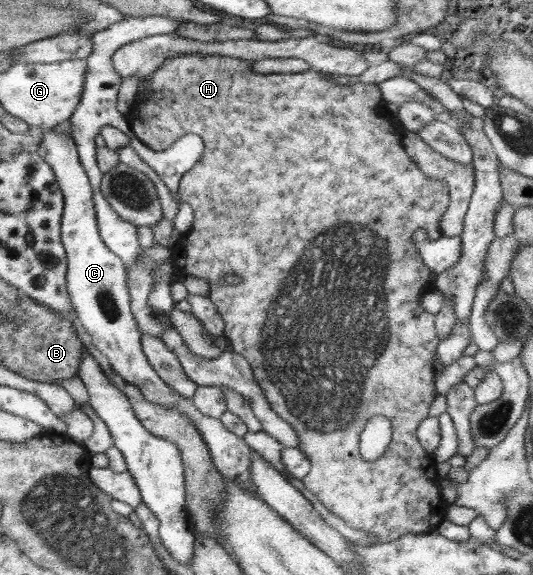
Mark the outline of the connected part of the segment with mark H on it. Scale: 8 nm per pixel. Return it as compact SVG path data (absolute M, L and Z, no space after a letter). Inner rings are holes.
M182 54L164 60L164 63L151 73L151 76L147 81L147 88L141 91L141 96L137 100L134 100L133 107L128 113L129 124L131 125L131 130L134 132L134 135L136 135L144 145L154 151L164 151L165 149L168 149L168 147L177 139L180 139L180 137L186 134L196 134L204 139L204 145L206 145L204 155L200 156L200 161L195 163L190 171L184 173L177 189L177 197L183 202L188 203L188 205L192 207L192 210L194 210L195 215L192 228L182 236L182 240L179 244L172 246L173 252L170 257L171 261L176 268L182 268L180 269L180 273L200 277L200 279L205 279L209 283L210 294L207 297L214 303L220 317L222 317L224 321L223 335L230 340L231 351L240 353L240 355L250 363L251 368L253 369L254 379L263 389L264 395L271 405L271 410L275 411L284 421L287 421L294 428L299 439L297 448L300 451L303 451L310 460L310 471L301 479L301 481L330 511L332 511L332 513L334 513L334 515L343 519L350 527L367 531L373 538L376 538L377 543L380 544L394 541L395 539L402 537L405 533L436 531L437 525L445 519L447 509L450 506L443 501L441 496L442 487L439 485L440 478L437 476L437 464L435 463L435 459L422 447L422 445L420 445L419 439L417 438L417 427L423 419L426 419L429 416L430 404L437 395L435 390L436 372L433 368L433 355L439 344L439 338L437 337L436 328L434 328L435 315L424 311L424 308L420 303L422 294L426 293L426 290L429 289L430 286L434 286L433 281L431 281L430 270L422 261L420 254L416 251L413 244L417 232L423 232L426 240L436 241L441 240L443 237L442 231L440 231L440 222L449 205L449 187L445 181L440 181L439 179L424 175L422 170L412 161L412 158L406 153L405 147L401 142L402 133L405 130L399 121L394 119L389 113L379 114L377 112L378 104L381 104L382 102L384 101L381 96L381 91L376 83L353 83L352 85L349 85L348 83L347 85L342 85L335 81L334 74L323 73L312 68L304 73L259 74L253 70L249 60L216 54ZM226 274L237 275L240 281L236 285L228 285L223 278ZM294 381L308 381L308 385L302 387L302 385L298 385L298 383L294 383ZM377 415L384 417L386 422L390 424L390 438L385 452L378 459L366 461L365 459L362 459L361 453L359 452L359 437L369 419Z

